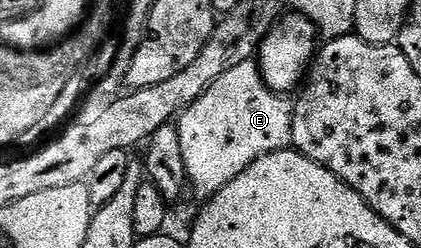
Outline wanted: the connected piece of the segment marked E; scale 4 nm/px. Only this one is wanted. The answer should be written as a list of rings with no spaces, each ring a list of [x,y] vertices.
[[[244,60],[230,66],[221,77],[177,119],[181,136],[181,152],[185,155],[188,183],[202,196],[217,193],[229,180],[241,176],[249,164],[261,156],[285,150],[291,146],[293,106],[282,94],[268,88],[255,60]]]

